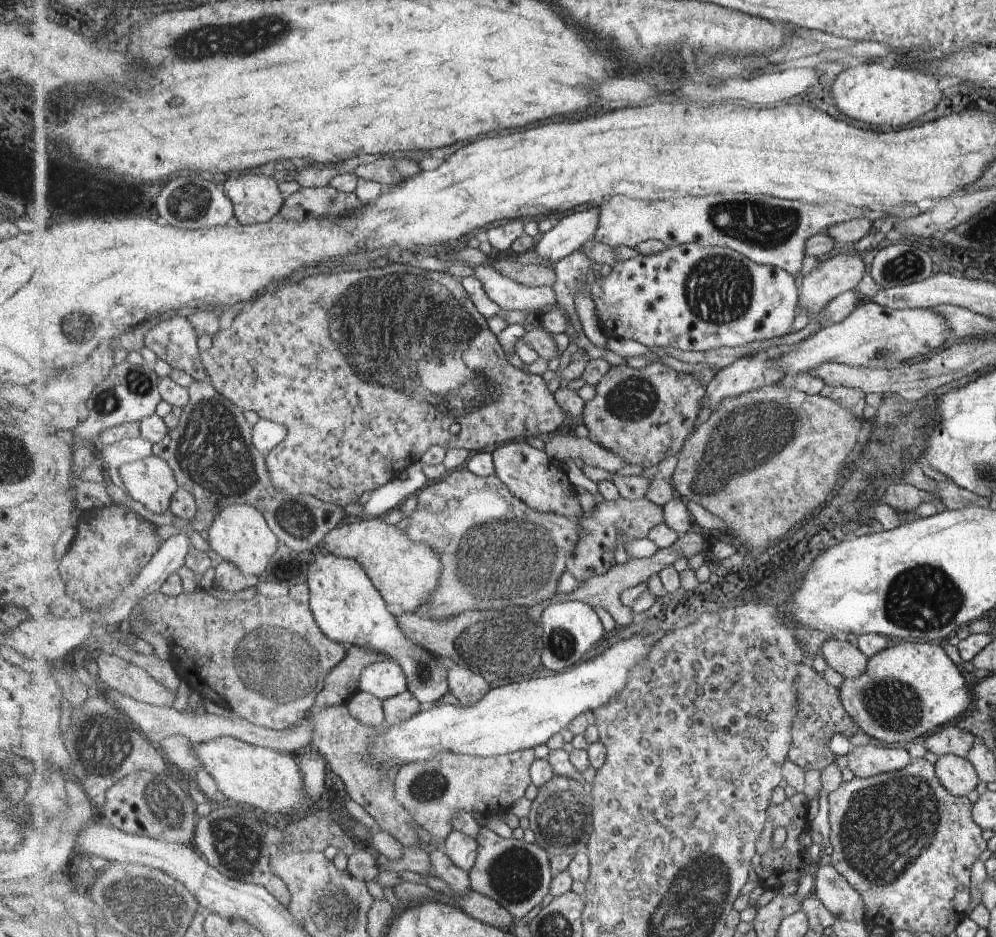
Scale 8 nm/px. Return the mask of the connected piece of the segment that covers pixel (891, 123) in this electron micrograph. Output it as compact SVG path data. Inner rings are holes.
M869 62L849 68L837 78L833 92L837 106L851 118L851 122L872 128L885 126L887 130L921 118L941 100L941 90L937 88L934 76L908 69L905 64L899 63L885 66L881 62Z

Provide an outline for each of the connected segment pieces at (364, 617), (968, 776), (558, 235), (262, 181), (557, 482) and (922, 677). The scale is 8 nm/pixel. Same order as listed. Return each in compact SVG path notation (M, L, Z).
M327 551L315 556L315 560L308 565L306 576L311 610L321 630L332 641L373 649L398 662L407 675L408 690L424 707L439 702L450 691L448 670L443 658L406 637L397 617L387 610L386 599L361 564Z
M947 753L938 756L933 766L939 782L955 796L965 797L979 781L971 762L959 755Z
M597 206L573 212L558 221L549 232L543 234L535 251L539 254L539 258L546 260L546 265L559 262L583 249L584 245L596 236L598 228Z
M246 172L225 182L227 196L234 202L236 218L244 225L266 223L280 216L286 201L277 180Z
M524 440L497 447L492 455L496 474L517 498L522 499L531 508L546 513L559 512L572 518L579 518L583 514L573 484L567 480L566 472L561 470L559 460L549 456L547 452L529 446Z
M890 640L885 648L868 658L867 670L863 674L852 681L845 680L839 689L844 707L861 730L887 744L911 742L923 734L933 732L937 726L949 724L951 720L963 716L963 712L969 708L969 690L963 676L939 648L939 642L933 641L901 641L895 644Z

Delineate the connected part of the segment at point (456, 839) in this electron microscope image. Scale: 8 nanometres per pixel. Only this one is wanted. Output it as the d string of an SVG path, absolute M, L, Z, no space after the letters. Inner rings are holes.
M454 829L443 841L442 848L445 854L463 870L469 872L476 865L478 842L475 837Z

